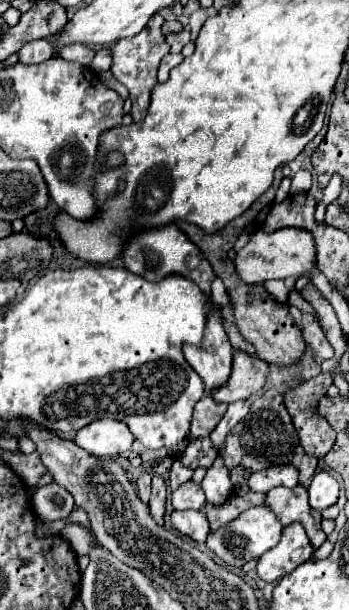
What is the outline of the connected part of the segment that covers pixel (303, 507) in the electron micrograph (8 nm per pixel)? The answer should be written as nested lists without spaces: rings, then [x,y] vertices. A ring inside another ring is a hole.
[[[296,485],[292,489],[286,487],[276,487],[272,491],[268,491],[266,495],[266,505],[272,507],[272,511],[276,513],[276,517],[282,523],[302,523],[302,527],[306,529],[310,543],[314,547],[322,545],[326,541],[326,533],[320,527],[320,513],[314,511],[308,505],[308,491],[302,485]]]

